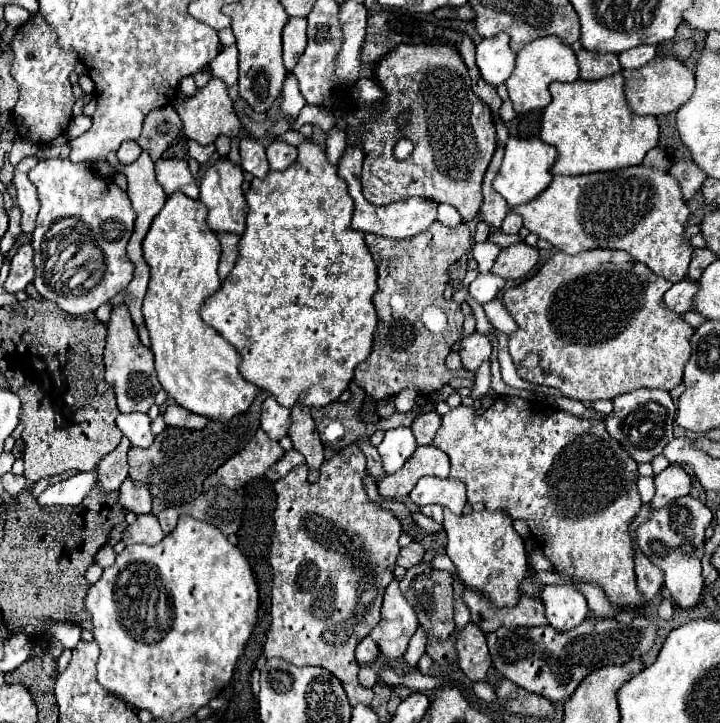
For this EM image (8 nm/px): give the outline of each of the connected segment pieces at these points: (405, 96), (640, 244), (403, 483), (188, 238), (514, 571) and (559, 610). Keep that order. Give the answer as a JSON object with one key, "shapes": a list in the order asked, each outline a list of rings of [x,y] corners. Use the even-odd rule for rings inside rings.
{"shapes":[[[[402,44],[402,46],[398,46],[394,52],[390,52],[388,56],[384,56],[378,62],[378,66],[376,66],[376,80],[378,80],[380,88],[388,94],[388,98],[382,100],[382,104],[384,104],[382,106],[382,114],[378,118],[370,118],[370,122],[366,122],[368,128],[366,128],[366,136],[362,140],[362,148],[366,152],[366,160],[364,160],[364,168],[362,168],[362,192],[364,192],[364,198],[368,202],[372,202],[374,206],[384,206],[384,204],[398,202],[402,198],[422,196],[422,198],[428,198],[428,200],[434,200],[434,202],[448,202],[448,204],[452,204],[458,210],[458,214],[462,216],[464,222],[470,222],[472,218],[476,218],[478,212],[480,212],[480,206],[482,206],[482,180],[484,180],[486,168],[488,168],[488,162],[492,160],[492,154],[496,150],[496,130],[494,130],[490,108],[484,102],[480,102],[480,98],[476,98],[474,92],[472,92],[472,88],[470,88],[468,68],[462,62],[462,58],[456,52],[456,48],[452,48],[452,46],[428,46],[428,44],[420,44],[420,46]],[[400,112],[410,112],[410,124],[408,124],[408,130],[406,132],[400,132],[400,128],[398,128],[398,116],[400,116]],[[400,138],[408,138],[414,144],[414,152],[406,160],[396,160],[394,158],[394,144]]],[[[644,164],[620,168],[614,172],[596,172],[584,176],[554,176],[550,186],[540,194],[540,198],[534,198],[534,202],[512,208],[512,212],[524,218],[524,226],[532,234],[548,240],[552,246],[566,254],[578,254],[594,248],[622,250],[630,254],[636,262],[646,264],[654,274],[670,282],[680,282],[686,278],[688,262],[694,254],[694,246],[690,246],[690,240],[684,238],[690,208],[678,180],[664,170],[650,168]]],[[[418,446],[412,458],[408,458],[408,462],[396,474],[384,476],[378,482],[378,492],[384,498],[406,500],[410,490],[422,476],[448,478],[448,474],[450,474],[450,460],[440,448]]],[[[180,192],[170,194],[154,218],[142,250],[150,266],[150,284],[142,312],[164,392],[182,408],[206,418],[230,420],[246,412],[260,388],[242,378],[238,370],[240,354],[200,316],[202,302],[216,294],[222,284],[218,278],[220,240],[206,226],[204,204]]],[[[444,508],[444,530],[448,536],[446,554],[456,566],[458,580],[464,586],[490,596],[498,608],[514,606],[520,598],[518,584],[528,570],[528,558],[524,552],[524,542],[512,526],[512,518],[502,510],[490,512],[484,508],[480,512],[456,516]]],[[[544,586],[544,590],[542,590],[542,602],[546,606],[546,620],[548,620],[548,624],[552,628],[560,630],[560,632],[568,632],[568,630],[576,628],[578,622],[584,622],[588,618],[586,600],[572,586]]]]}

